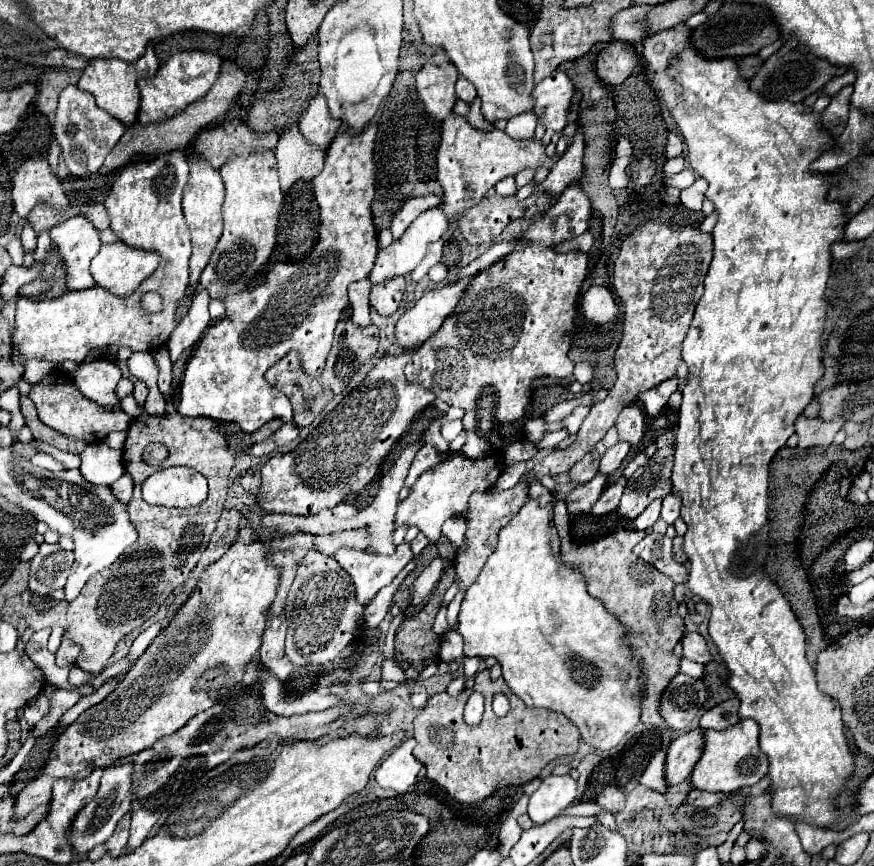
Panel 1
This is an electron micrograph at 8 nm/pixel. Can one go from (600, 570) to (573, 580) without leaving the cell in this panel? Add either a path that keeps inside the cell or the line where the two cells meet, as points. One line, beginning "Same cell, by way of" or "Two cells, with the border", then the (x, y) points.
Two cells, with the border (560, 543), (561, 558), (568, 565), (580, 569), (584, 579), (586, 579), (589, 594), (601, 600), (608, 610)

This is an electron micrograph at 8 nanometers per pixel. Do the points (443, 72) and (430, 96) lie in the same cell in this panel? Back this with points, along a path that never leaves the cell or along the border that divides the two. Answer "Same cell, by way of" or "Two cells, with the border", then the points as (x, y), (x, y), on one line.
Same cell, by way of (433, 94)

